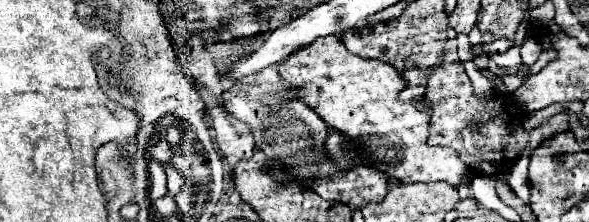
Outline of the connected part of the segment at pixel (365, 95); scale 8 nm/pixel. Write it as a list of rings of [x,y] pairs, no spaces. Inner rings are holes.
[[[326,36],[324,40],[316,40],[316,44],[302,48],[296,52],[296,56],[288,56],[278,68],[280,76],[288,82],[288,86],[296,92],[296,98],[302,100],[306,106],[310,106],[330,128],[346,134],[352,140],[366,140],[372,136],[386,138],[390,144],[396,146],[396,150],[390,150],[388,160],[380,162],[380,170],[386,170],[386,176],[396,178],[400,182],[408,182],[414,176],[414,182],[448,182],[450,186],[458,188],[460,184],[470,180],[470,168],[460,160],[460,156],[454,150],[448,148],[436,148],[428,146],[428,126],[430,126],[430,104],[424,102],[400,102],[398,94],[408,86],[408,82],[402,78],[398,70],[394,70],[390,64],[380,60],[364,60],[352,52],[346,50],[346,46],[336,36]]]

